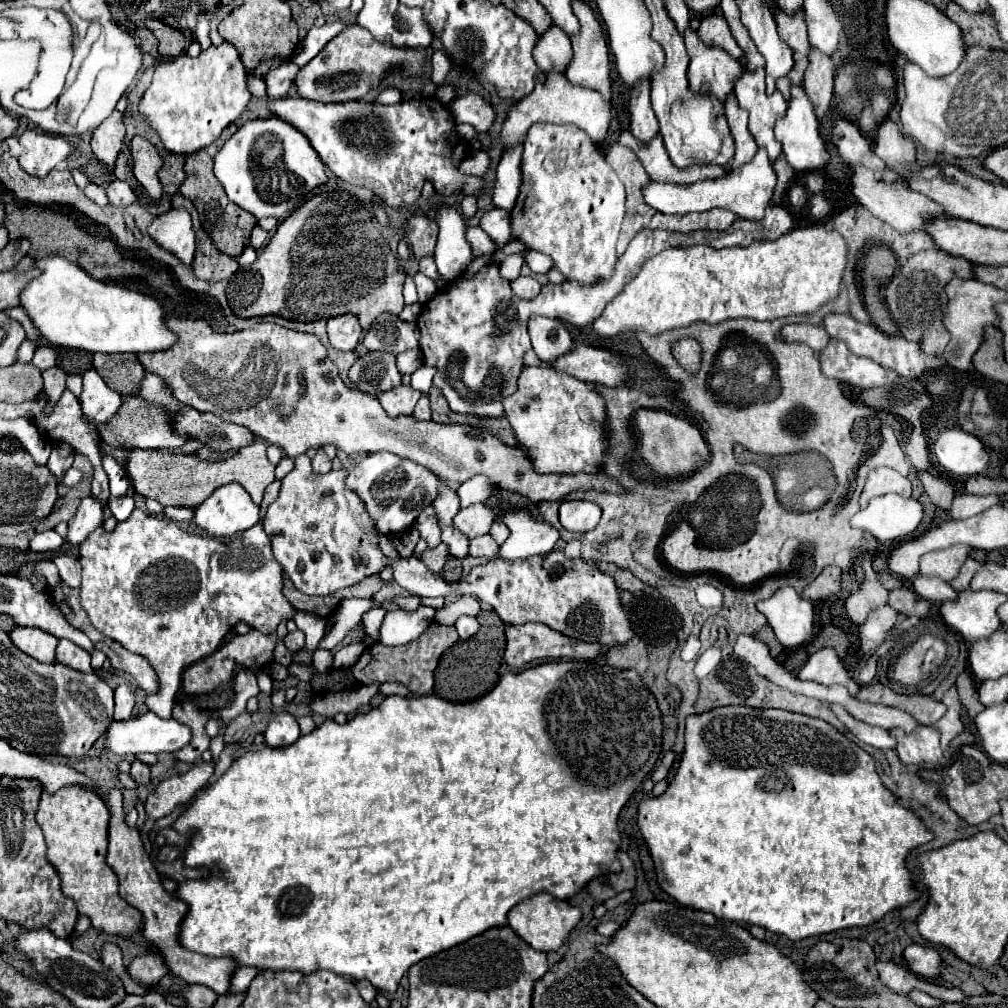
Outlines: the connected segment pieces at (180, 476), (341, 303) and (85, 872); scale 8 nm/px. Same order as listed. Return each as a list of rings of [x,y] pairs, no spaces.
[[[260,439],[252,447],[240,449],[232,457],[218,463],[200,461],[194,455],[172,455],[172,453],[142,451],[142,449],[128,451],[128,457],[130,459],[126,469],[136,491],[144,497],[156,499],[162,505],[172,505],[172,507],[196,507],[216,487],[226,485],[228,481],[238,481],[248,491],[252,501],[260,505],[264,489],[274,481],[274,465],[266,459],[266,445]]]
[[[330,193],[330,195],[318,195],[312,197],[308,203],[304,203],[304,207],[298,207],[274,233],[274,237],[270,239],[270,243],[264,247],[264,251],[258,255],[258,259],[250,265],[250,267],[238,267],[236,275],[232,275],[232,279],[228,279],[228,287],[226,287],[226,295],[228,295],[228,303],[232,307],[232,311],[238,317],[258,317],[258,315],[280,315],[284,319],[294,319],[294,321],[316,321],[316,319],[330,319],[330,317],[338,317],[344,313],[354,313],[360,317],[362,325],[368,329],[372,325],[372,321],[384,313],[390,311],[392,315],[400,315],[400,311],[404,309],[404,297],[402,297],[402,285],[404,285],[404,269],[398,263],[398,259],[394,257],[394,253],[390,251],[388,243],[384,241],[382,235],[374,235],[374,229],[370,229],[370,219],[372,213],[364,211],[364,207],[360,205],[358,199],[350,197],[348,193]]]
[[[66,785],[56,793],[42,793],[38,817],[36,823],[40,825],[46,845],[48,845],[48,861],[54,863],[54,867],[60,873],[62,879],[62,891],[64,895],[72,897],[78,911],[82,915],[88,915],[92,919],[92,925],[104,933],[112,935],[132,935],[136,929],[140,929],[140,911],[136,911],[126,899],[120,899],[120,881],[116,879],[116,873],[106,865],[104,855],[108,853],[108,823],[110,823],[110,811],[106,803],[100,799],[100,795],[94,789],[82,787],[82,785]]]

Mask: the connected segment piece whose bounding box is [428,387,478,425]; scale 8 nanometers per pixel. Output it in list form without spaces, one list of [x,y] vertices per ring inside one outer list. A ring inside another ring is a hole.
[[[436,387],[430,389],[428,397],[430,397],[430,409],[432,409],[432,421],[434,423],[468,423],[468,425],[478,425],[476,421],[466,421],[466,419],[462,419],[462,415],[452,413],[448,403],[446,403],[446,399],[440,395],[440,391]]]

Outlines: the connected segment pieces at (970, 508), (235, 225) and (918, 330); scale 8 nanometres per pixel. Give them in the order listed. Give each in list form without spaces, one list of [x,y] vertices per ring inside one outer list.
[[[958,495],[954,501],[952,501],[952,507],[950,507],[950,517],[954,521],[958,519],[970,519],[982,511],[986,511],[988,507],[994,507],[998,503],[998,495],[984,495],[984,497],[978,497],[978,495]]]
[[[232,123],[228,125],[220,139],[208,147],[204,147],[204,151],[198,151],[198,153],[192,153],[186,157],[186,181],[182,183],[180,187],[180,193],[184,197],[188,197],[194,207],[198,209],[198,215],[200,215],[200,221],[202,221],[202,227],[208,235],[212,235],[212,241],[218,245],[220,251],[232,255],[232,257],[238,257],[242,253],[242,249],[250,243],[250,231],[252,227],[256,225],[256,219],[252,215],[248,215],[248,211],[236,207],[234,203],[228,201],[220,181],[214,177],[212,173],[212,161],[214,161],[214,155],[220,151],[220,147],[230,139],[230,135],[236,131],[238,127]]]
[[[928,249],[922,253],[912,255],[894,275],[894,279],[884,289],[884,299],[888,303],[888,309],[900,329],[900,333],[908,339],[920,345],[920,349],[926,355],[942,355],[944,347],[948,345],[948,329],[944,327],[944,307],[946,307],[946,295],[944,287],[954,279],[972,277],[974,265],[966,259],[952,257],[944,251]]]

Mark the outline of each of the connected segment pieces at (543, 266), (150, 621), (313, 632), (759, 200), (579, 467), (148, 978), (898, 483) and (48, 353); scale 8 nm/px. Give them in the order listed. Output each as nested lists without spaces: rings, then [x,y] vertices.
[[[532,249],[522,251],[520,257],[524,259],[524,265],[528,265],[528,269],[530,269],[532,273],[548,273],[548,269],[554,267],[554,265],[552,265],[552,259],[548,259],[546,255],[542,255],[542,253],[538,253],[538,251],[532,251]]]
[[[134,509],[114,531],[100,527],[88,535],[80,545],[80,565],[80,607],[84,607],[84,613],[100,633],[118,641],[130,653],[142,655],[154,667],[160,687],[154,695],[146,697],[146,707],[162,719],[172,717],[172,701],[180,685],[180,673],[214,653],[238,621],[246,621],[252,629],[270,635],[276,633],[282,621],[294,619],[296,613],[288,599],[284,599],[284,569],[276,563],[262,525],[250,527],[242,537],[218,541],[214,537],[188,535],[166,517],[154,517],[148,511]]]
[[[298,611],[296,613],[296,625],[300,631],[304,631],[306,635],[306,645],[304,645],[304,651],[308,655],[312,655],[316,649],[318,649],[318,643],[322,639],[322,631],[324,631],[324,619],[318,617],[318,615],[312,615],[312,613],[304,613],[304,611]]]
[[[758,149],[754,159],[736,171],[728,171],[726,177],[716,181],[700,181],[694,185],[672,185],[672,183],[658,183],[650,181],[644,189],[644,199],[648,205],[656,207],[662,213],[702,213],[714,207],[724,207],[738,215],[738,219],[764,219],[764,211],[768,209],[776,187],[776,175],[772,163],[764,149]]]
[[[522,367],[518,377],[518,389],[504,401],[504,413],[510,421],[518,443],[526,449],[534,461],[534,469],[538,473],[592,473],[602,467],[604,453],[608,451],[604,425],[604,399],[598,397],[592,385],[580,383],[554,367]]]
[[[146,955],[146,957],[136,957],[128,967],[126,967],[128,975],[140,983],[142,987],[154,987],[166,973],[166,965],[160,957],[154,955]]]
[[[878,467],[870,471],[864,491],[860,495],[860,507],[864,509],[872,497],[880,497],[884,493],[898,493],[902,497],[910,497],[912,487],[906,477],[902,477],[898,471],[888,467]]]
[[[38,345],[32,363],[36,363],[36,367],[40,367],[40,371],[46,371],[56,365],[56,351],[48,345]]]

